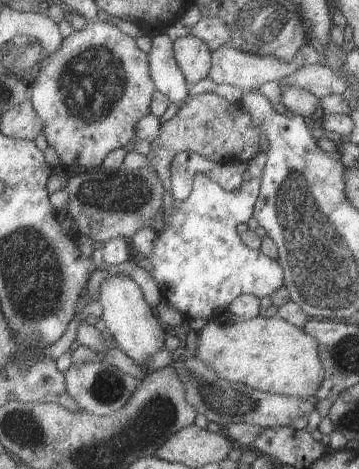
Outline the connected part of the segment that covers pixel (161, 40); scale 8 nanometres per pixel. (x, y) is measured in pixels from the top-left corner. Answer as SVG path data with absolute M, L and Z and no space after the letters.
M163 30L153 37L148 60L156 89L167 95L173 105L181 107L187 99L190 85L175 59L174 41Z

